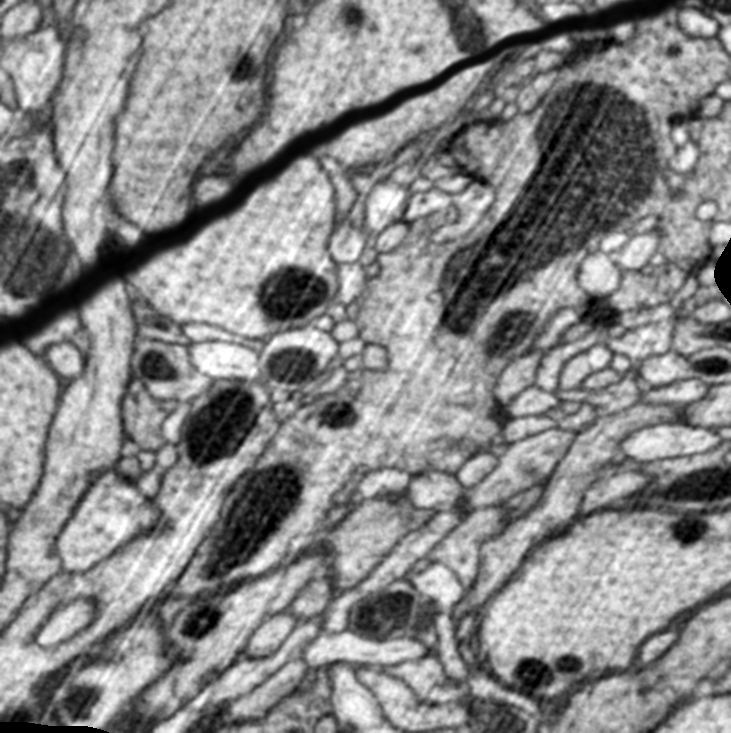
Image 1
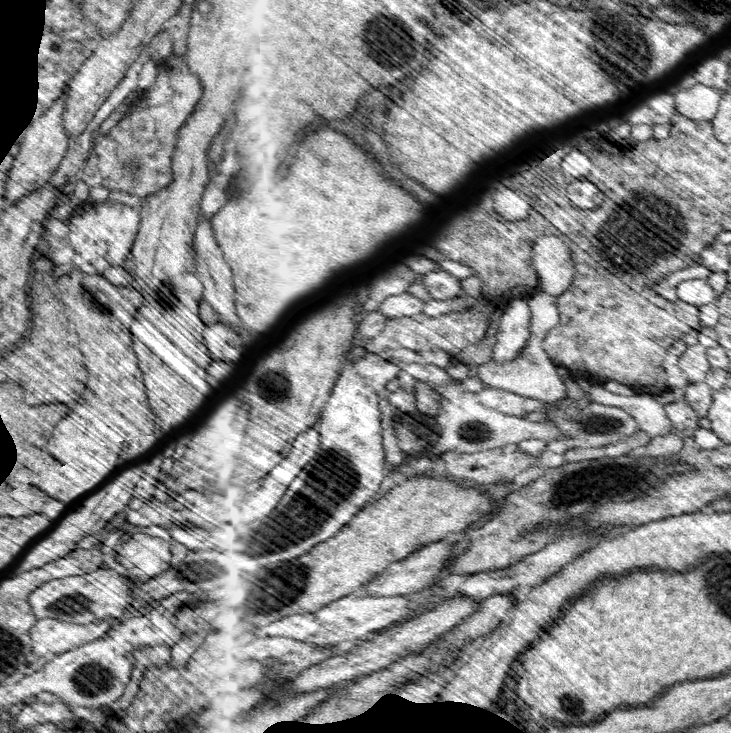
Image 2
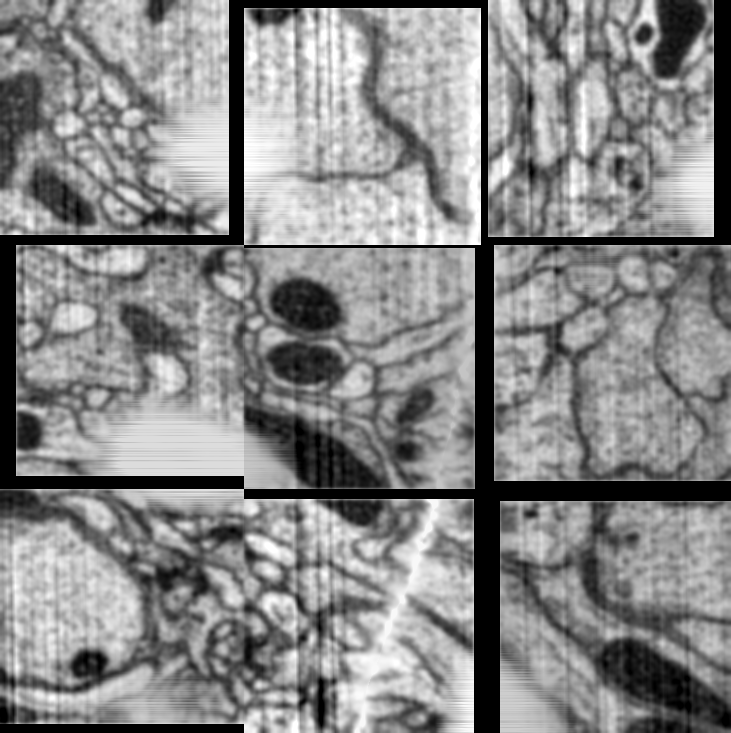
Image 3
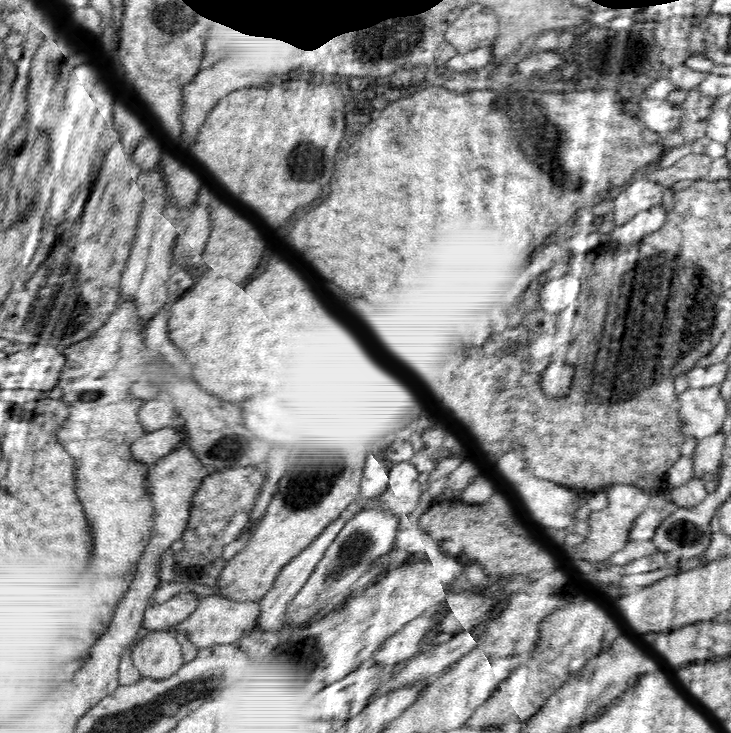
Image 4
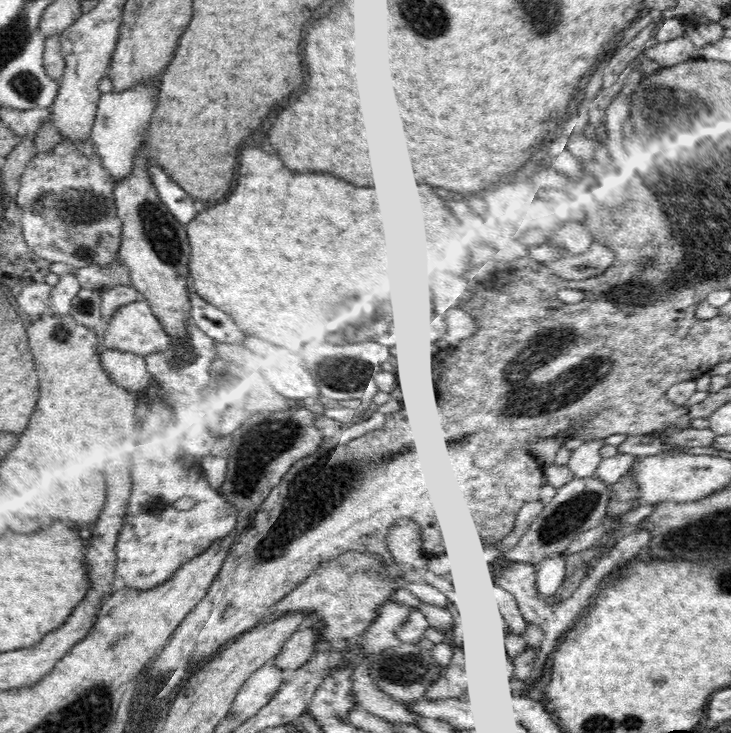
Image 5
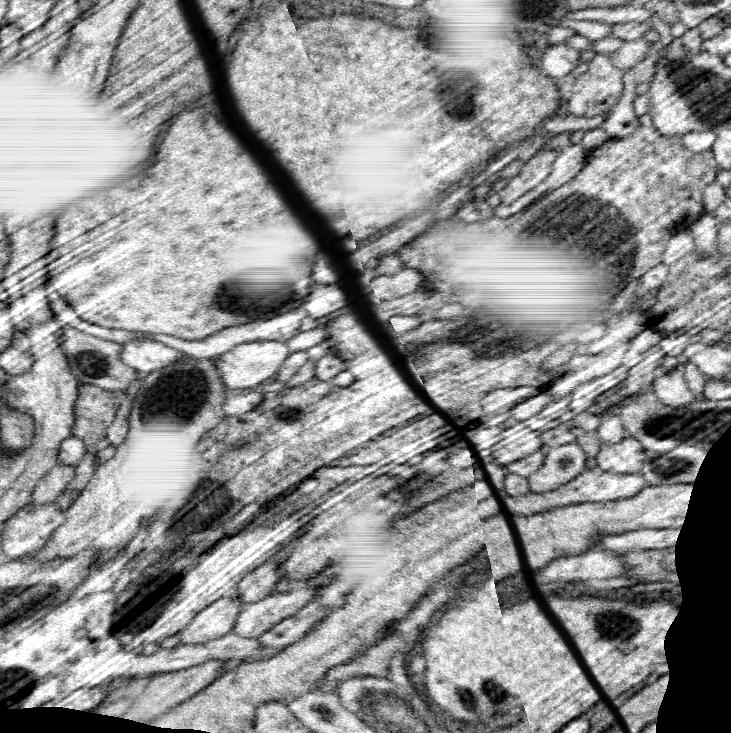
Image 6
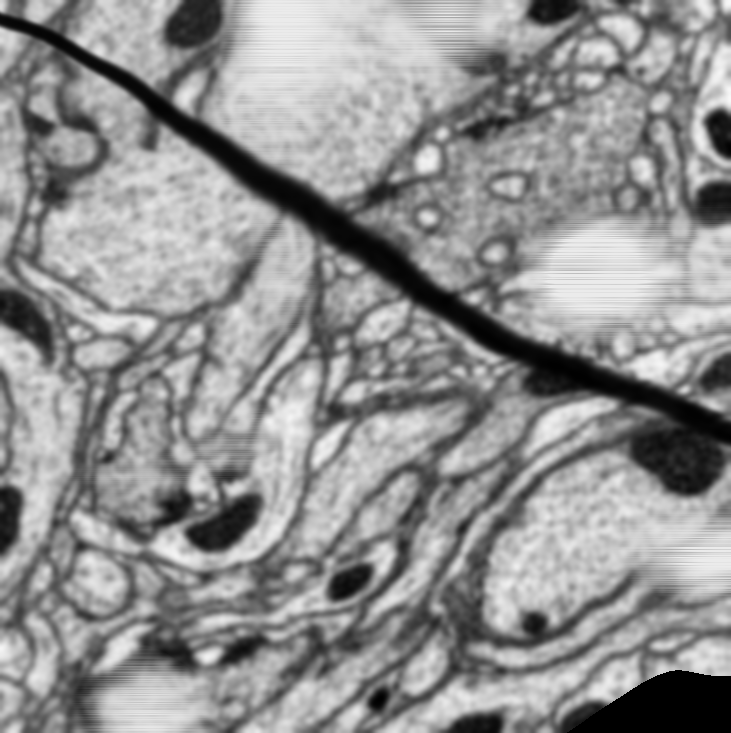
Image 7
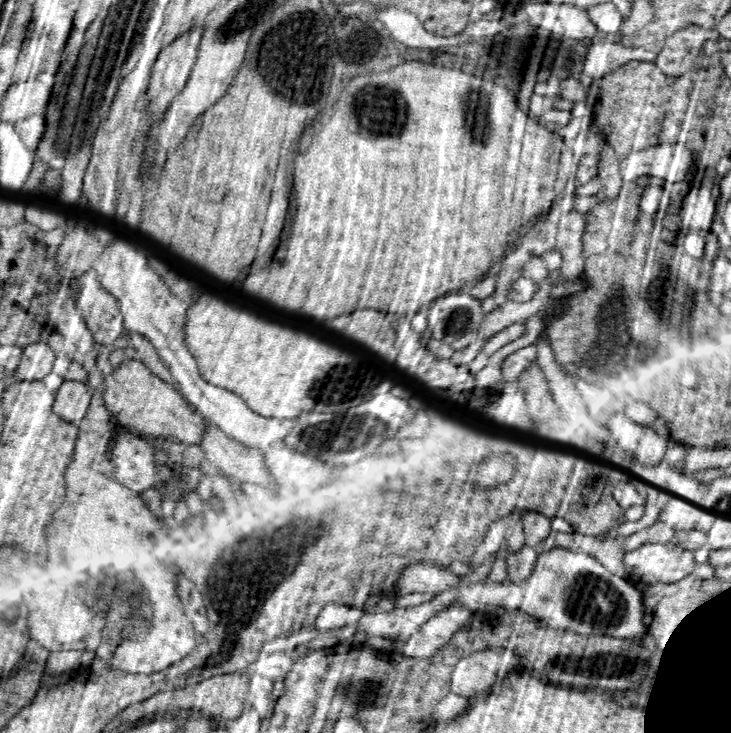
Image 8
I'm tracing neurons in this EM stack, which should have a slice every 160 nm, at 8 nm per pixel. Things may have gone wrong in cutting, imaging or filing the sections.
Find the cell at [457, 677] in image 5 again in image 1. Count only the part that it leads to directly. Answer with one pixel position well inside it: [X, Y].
[459, 551]

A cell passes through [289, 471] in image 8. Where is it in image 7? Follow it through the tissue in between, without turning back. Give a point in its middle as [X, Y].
[140, 328]

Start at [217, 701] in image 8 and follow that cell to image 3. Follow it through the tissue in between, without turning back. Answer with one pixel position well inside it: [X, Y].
[320, 588]

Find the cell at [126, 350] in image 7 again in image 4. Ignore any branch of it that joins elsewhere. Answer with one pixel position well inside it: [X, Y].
[155, 444]

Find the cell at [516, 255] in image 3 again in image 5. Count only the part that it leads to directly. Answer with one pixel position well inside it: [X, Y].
[181, 388]

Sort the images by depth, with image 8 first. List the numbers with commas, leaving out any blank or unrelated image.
8, 3, 5, 1, 6, 4, 2, 7

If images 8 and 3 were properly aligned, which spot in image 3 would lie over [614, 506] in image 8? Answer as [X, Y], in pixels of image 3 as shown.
[25, 344]

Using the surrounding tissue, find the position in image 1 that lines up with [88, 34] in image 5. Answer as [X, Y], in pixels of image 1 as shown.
[34, 56]

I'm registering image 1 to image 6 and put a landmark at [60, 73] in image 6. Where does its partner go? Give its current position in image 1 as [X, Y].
[73, 121]

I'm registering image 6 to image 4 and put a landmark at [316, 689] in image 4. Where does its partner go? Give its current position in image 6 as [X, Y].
[198, 598]

